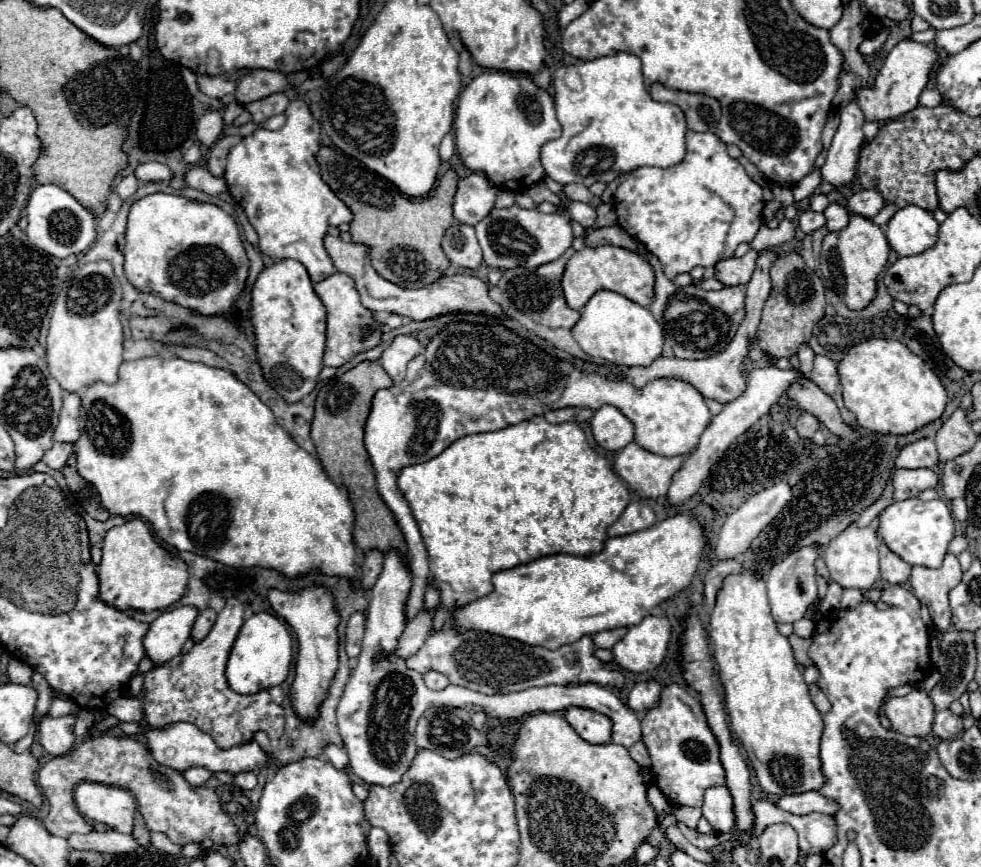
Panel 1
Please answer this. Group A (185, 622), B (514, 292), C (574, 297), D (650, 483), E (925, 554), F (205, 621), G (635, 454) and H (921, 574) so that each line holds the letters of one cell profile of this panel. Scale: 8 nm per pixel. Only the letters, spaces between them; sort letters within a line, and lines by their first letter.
A
B
C
D G
E
F
H

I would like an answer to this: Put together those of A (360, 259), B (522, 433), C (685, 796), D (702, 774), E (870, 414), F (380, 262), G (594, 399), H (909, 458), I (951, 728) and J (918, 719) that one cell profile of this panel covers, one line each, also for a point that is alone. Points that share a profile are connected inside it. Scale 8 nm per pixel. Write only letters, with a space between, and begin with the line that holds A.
A
B
C D
E
F
G
H
I
J

